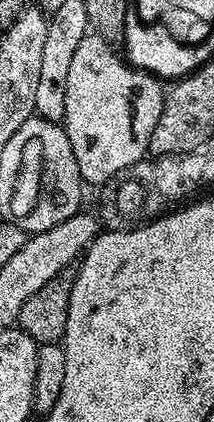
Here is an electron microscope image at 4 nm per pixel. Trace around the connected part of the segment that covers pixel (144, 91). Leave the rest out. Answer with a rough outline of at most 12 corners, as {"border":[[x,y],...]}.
{"border":[[100,36],[66,82],[85,185],[149,155],[166,88]]}

